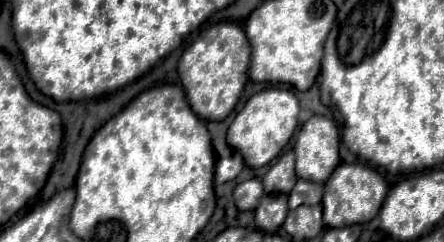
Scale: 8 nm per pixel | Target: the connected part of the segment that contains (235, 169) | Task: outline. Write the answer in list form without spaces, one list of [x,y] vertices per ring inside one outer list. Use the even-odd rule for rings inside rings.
[[[234,152],[230,158],[224,158],[216,164],[216,176],[214,176],[214,184],[224,184],[228,180],[234,180],[244,168],[244,160],[240,152]]]

